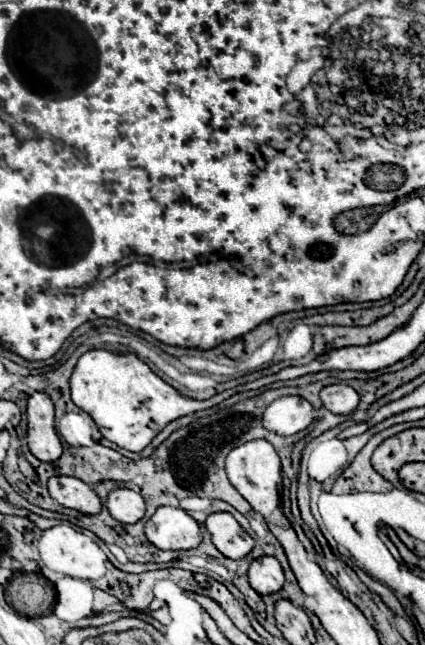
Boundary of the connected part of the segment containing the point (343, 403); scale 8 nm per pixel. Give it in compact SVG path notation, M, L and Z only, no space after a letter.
M332 384L324 386L320 392L322 404L332 412L332 414L350 414L352 410L358 408L360 396L358 392L348 386L348 384Z

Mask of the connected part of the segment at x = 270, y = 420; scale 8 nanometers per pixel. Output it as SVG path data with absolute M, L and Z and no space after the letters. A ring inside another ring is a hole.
M282 396L264 412L264 426L276 434L290 436L310 426L314 420L312 404L302 396Z

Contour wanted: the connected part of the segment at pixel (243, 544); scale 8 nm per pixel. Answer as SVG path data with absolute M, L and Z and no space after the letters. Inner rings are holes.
M228 512L210 514L206 530L210 532L214 546L230 560L240 560L254 548L254 538Z

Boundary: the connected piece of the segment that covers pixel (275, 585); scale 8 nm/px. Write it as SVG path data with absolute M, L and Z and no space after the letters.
M262 556L262 558L252 560L248 578L252 580L252 588L254 588L260 596L276 594L276 592L280 592L282 586L284 586L282 566L280 566L280 562L278 562L276 558L272 558L272 556Z

